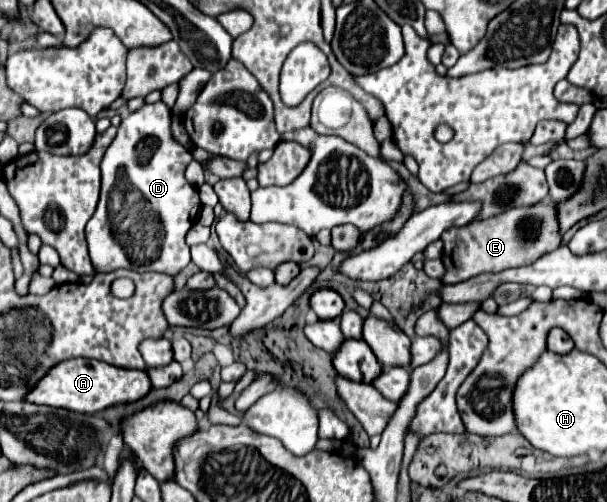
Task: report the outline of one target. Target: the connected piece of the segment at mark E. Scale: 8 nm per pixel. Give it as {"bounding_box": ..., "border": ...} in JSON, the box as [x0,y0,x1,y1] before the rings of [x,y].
{"bounding_box":[442,202,562,284],"border":[[[540,202],[528,208],[506,210],[496,218],[474,222],[462,228],[450,228],[448,232],[444,232],[442,262],[446,266],[446,276],[442,278],[442,282],[456,284],[482,272],[500,272],[506,268],[530,266],[546,252],[556,250],[562,236],[556,230],[556,210],[552,210],[552,206],[554,204]]]}

